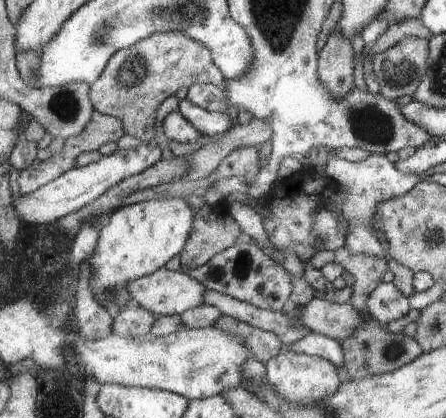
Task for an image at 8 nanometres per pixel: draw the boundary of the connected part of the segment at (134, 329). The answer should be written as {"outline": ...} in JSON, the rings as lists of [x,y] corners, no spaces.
{"outline":[[[134,303],[115,319],[114,329],[115,333],[121,336],[137,338],[152,334],[157,321],[158,316],[154,312]]]}

